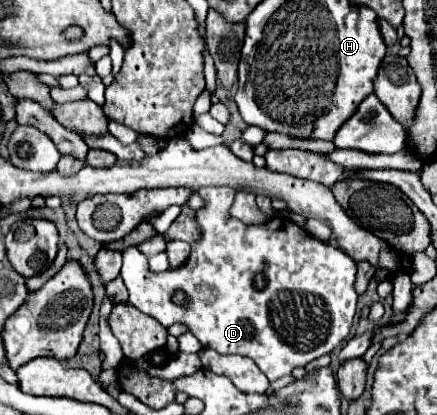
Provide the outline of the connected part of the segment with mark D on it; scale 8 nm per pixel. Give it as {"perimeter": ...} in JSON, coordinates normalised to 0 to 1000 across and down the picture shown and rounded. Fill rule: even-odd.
{"perimeter":[[[476,448],[458,458],[458,472],[471,487],[471,496],[449,511],[449,530],[462,545],[462,578],[439,588],[435,622],[412,651],[348,660],[339,655],[334,617],[311,593],[297,593],[279,607],[284,636],[275,665],[293,689],[297,728],[320,752],[357,766],[371,786],[421,776],[467,839],[485,839],[499,853],[568,858],[613,916],[636,916],[677,882],[700,882],[709,867],[755,853],[801,805],[819,733],[819,708],[810,699],[815,631],[778,598],[723,578],[659,525],[627,520],[595,545],[563,545],[549,530],[526,525],[522,506],[540,467],[531,455],[526,448]],[[403,694],[430,708],[435,728],[426,742],[394,728],[389,713]]]}

